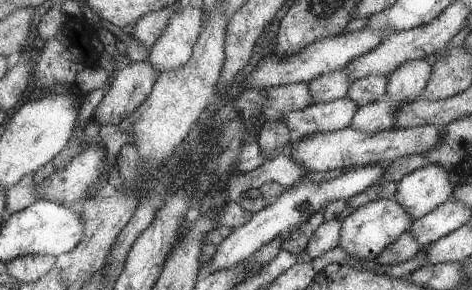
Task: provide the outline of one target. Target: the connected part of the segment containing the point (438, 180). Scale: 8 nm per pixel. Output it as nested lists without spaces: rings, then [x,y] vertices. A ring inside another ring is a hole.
[[[428,165],[400,179],[394,199],[416,220],[451,199],[454,187],[442,167]]]

